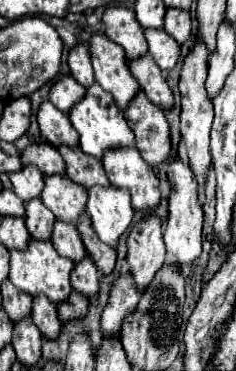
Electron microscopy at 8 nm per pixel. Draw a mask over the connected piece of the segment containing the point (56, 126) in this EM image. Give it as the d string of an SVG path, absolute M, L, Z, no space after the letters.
M43 101L39 105L35 117L37 117L37 123L39 123L41 137L47 143L51 143L53 147L57 147L61 143L57 137L71 137L69 145L77 145L77 131L69 123L67 113L59 111L51 101Z

